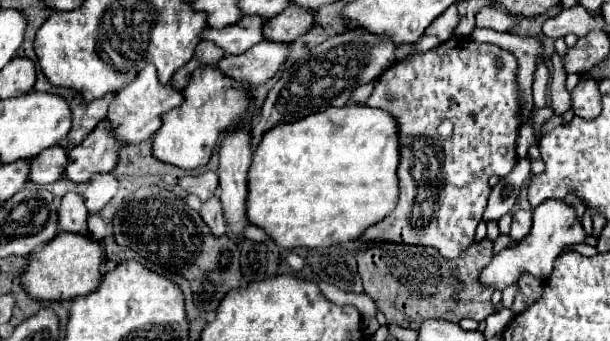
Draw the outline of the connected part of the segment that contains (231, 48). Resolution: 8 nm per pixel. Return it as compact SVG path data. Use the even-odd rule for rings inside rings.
M244 16L244 18L240 18L240 22L226 26L222 30L204 28L200 34L200 40L214 42L226 54L244 54L248 48L252 48L254 44L264 40L262 26L264 26L264 18Z

